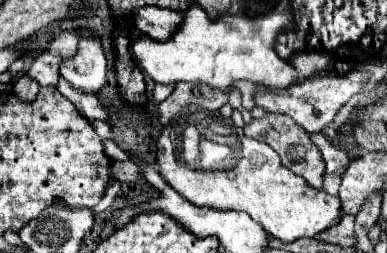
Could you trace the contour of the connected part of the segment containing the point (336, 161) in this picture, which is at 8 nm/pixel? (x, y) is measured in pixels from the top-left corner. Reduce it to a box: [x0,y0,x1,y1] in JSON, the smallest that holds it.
[310,133,348,171]

